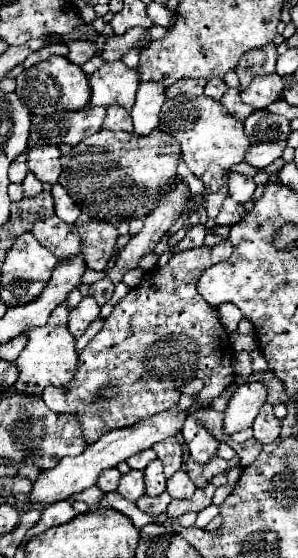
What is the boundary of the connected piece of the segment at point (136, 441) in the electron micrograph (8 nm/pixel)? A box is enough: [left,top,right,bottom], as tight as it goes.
[30,406,188,504]

